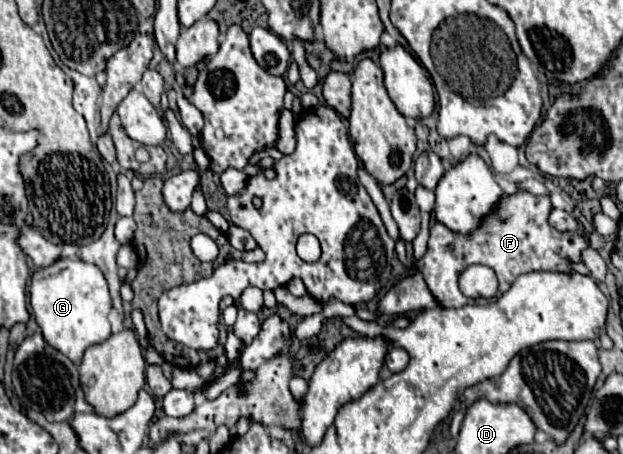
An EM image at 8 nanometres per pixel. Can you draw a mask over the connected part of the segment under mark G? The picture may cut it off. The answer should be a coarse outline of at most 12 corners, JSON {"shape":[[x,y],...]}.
{"shape":[[59,257],[31,277],[51,347],[79,363],[111,335],[105,275]]}

